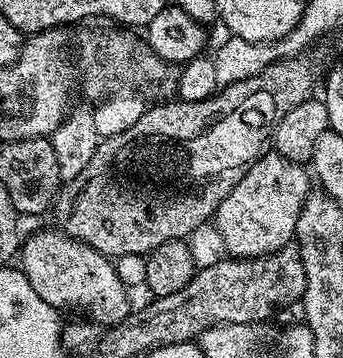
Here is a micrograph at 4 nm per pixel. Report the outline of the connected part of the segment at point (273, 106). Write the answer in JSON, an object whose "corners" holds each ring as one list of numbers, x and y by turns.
{"corners":[[302,54,275,61,273,64,266,66,257,76,222,87,220,90,215,91,212,96,207,97,206,100,187,102,186,100,177,98,174,99,174,104,157,104,154,108,153,105,146,107,145,113,141,115,139,122,135,122,135,126,129,127,128,130,123,130,123,134,104,137,95,152,91,155,90,162,88,162,86,168,80,174,77,185,81,185,78,186,77,193,73,196,73,209,69,212,69,221,63,224,64,231,110,258,123,255,148,254,153,249,158,248,163,242,189,238,189,235,204,220,212,221,214,219,216,210,223,202,223,198,227,198,227,194,231,194,234,181,232,179,225,180,225,176,231,175,232,172,234,174,240,173,242,170,248,168,254,160,258,159,259,154,264,153,267,148,266,137,264,140,261,135,265,131,266,135,276,125,277,121,282,120,292,108,299,106,314,95,313,83,316,82,317,76,313,73,313,64,307,57,309,56]]}

